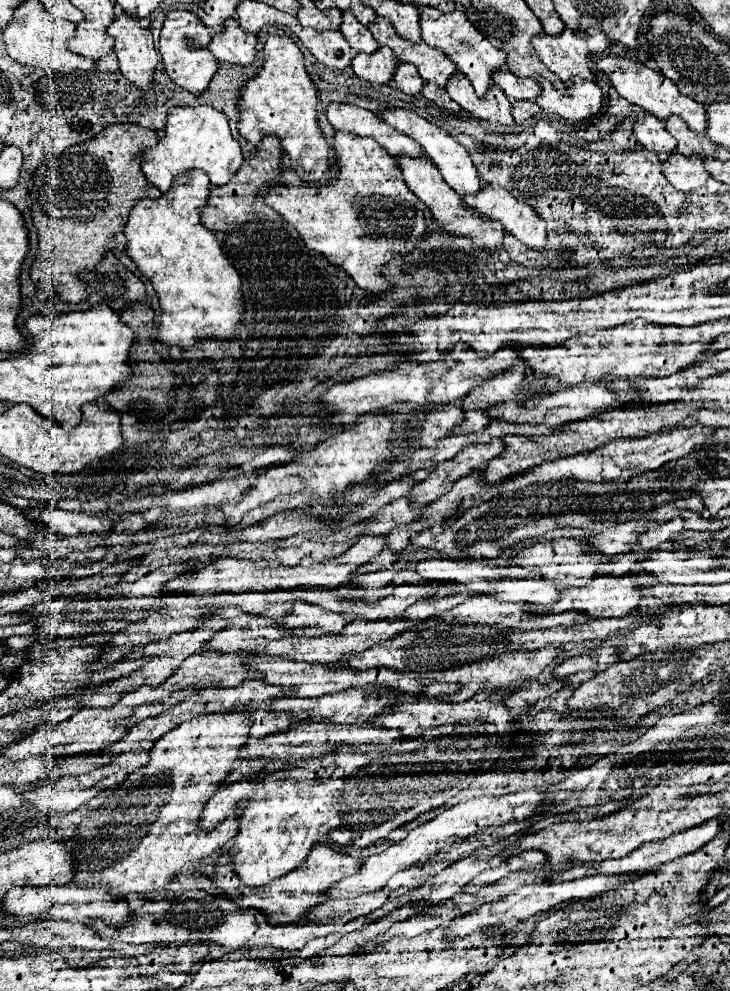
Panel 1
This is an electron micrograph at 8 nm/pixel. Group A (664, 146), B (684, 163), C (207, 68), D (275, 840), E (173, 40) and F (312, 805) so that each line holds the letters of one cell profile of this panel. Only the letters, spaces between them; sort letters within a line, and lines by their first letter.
A
B
C E
D F

